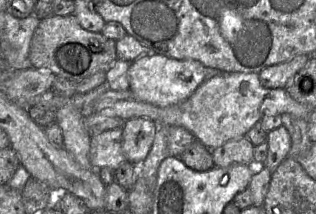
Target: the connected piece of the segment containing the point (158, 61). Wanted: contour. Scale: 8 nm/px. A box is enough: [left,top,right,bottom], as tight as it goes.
[129,54,220,107]

